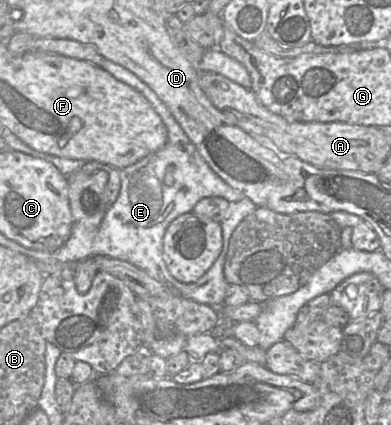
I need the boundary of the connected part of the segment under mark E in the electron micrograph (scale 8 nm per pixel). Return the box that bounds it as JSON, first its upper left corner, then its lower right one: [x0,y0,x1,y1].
[88,59,257,307]

